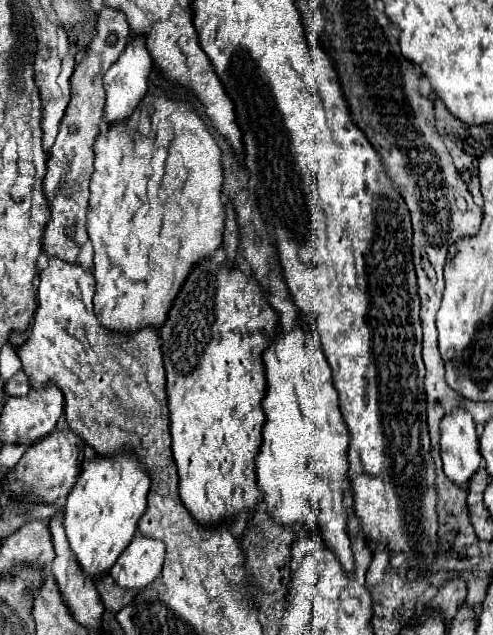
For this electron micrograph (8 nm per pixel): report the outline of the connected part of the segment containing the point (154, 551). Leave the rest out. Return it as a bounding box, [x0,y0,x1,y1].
[110,533,166,589]

